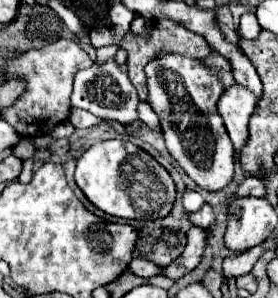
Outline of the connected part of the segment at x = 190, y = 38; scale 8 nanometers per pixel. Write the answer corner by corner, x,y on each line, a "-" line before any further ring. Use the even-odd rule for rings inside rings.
154,19
152,21
152,31
146,33
146,35
134,35
134,33
126,33
122,39
118,39
112,31
108,29
96,29
96,31
90,31
90,37
92,37
92,45
94,47
108,47
108,45
118,45
122,49
126,49
128,53
128,77
132,81
132,85
138,89
138,95
142,101
148,99
148,89
146,89
146,73
144,73
144,67
150,59
154,59
158,53
176,53
176,55
186,55
186,57
192,57
192,59
204,59
208,57
210,53
210,47
206,43
204,37
188,31
186,27
174,23
172,19

